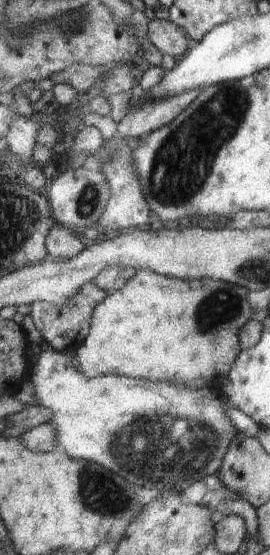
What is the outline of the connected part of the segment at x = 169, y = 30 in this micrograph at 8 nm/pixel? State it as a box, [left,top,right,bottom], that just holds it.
[148,17,191,60]

